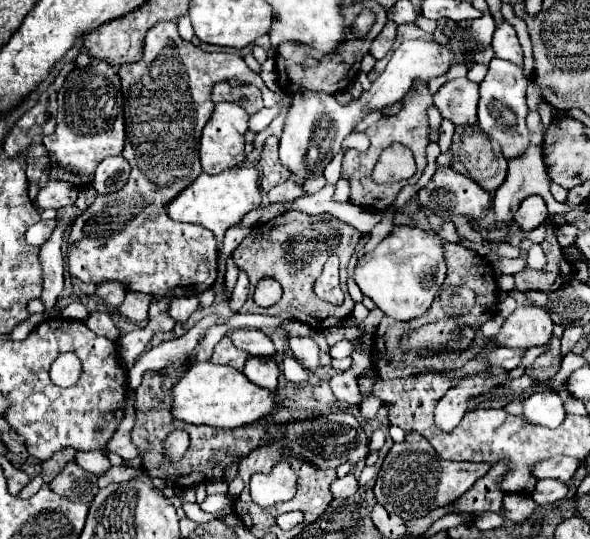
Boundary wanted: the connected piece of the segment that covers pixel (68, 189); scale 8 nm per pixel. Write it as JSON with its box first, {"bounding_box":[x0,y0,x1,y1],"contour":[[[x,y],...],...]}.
{"bounding_box":[37,179,77,209],"contour":[[[49,179],[45,183],[45,187],[39,189],[37,193],[37,207],[41,209],[61,209],[61,207],[67,207],[67,205],[73,205],[77,199],[77,187],[65,183],[65,181],[53,181]]]}

